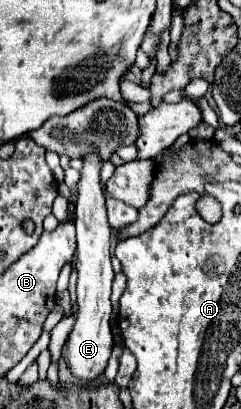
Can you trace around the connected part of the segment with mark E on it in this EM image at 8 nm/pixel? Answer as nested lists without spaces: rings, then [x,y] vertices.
[[[97,151],[83,155],[81,179],[77,183],[77,203],[75,203],[75,227],[77,227],[77,319],[69,331],[63,359],[71,373],[81,381],[95,381],[105,369],[113,349],[113,333],[110,323],[112,305],[110,301],[113,269],[111,269],[111,227],[107,223],[105,193],[101,185],[101,157]]]

